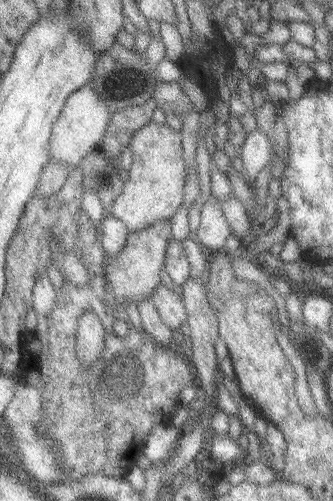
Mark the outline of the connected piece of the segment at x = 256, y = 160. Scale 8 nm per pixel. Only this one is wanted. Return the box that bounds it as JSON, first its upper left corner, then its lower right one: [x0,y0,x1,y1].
[237,129,272,186]

